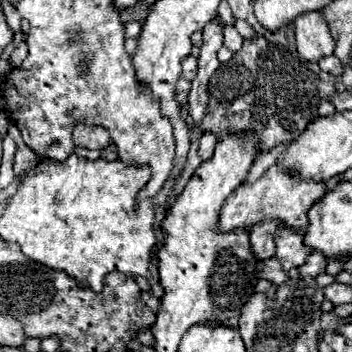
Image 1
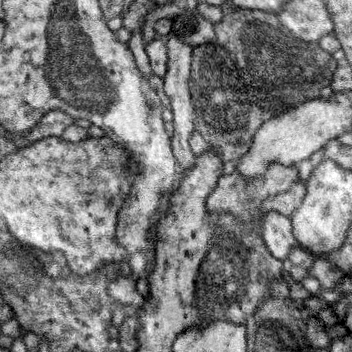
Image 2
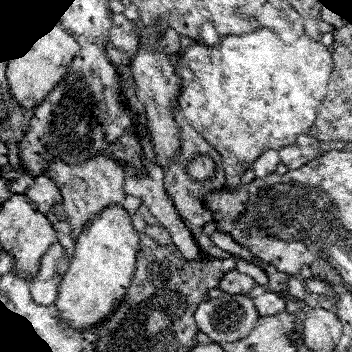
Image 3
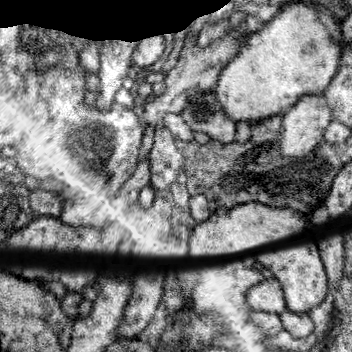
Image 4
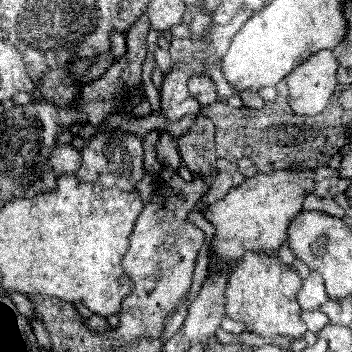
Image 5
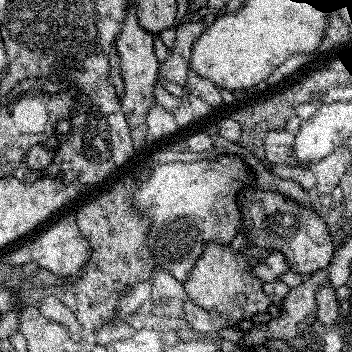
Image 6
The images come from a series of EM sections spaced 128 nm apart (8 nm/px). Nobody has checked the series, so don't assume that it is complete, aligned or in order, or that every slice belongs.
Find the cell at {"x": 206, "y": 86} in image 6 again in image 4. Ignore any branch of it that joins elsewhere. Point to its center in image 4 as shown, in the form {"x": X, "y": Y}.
{"x": 175, "y": 124}

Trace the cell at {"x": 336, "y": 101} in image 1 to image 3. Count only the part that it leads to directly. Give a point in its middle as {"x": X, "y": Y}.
{"x": 40, "y": 321}

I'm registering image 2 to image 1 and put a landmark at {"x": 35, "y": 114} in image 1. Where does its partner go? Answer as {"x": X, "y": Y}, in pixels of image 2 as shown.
{"x": 14, "y": 103}

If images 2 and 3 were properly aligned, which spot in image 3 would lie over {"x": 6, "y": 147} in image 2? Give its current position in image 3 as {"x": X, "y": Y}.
{"x": 319, "y": 124}

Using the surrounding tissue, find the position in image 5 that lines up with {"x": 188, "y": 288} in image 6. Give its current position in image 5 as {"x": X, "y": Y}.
{"x": 224, "y": 313}

